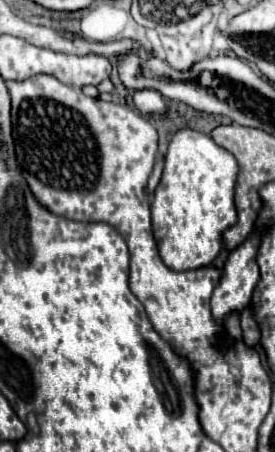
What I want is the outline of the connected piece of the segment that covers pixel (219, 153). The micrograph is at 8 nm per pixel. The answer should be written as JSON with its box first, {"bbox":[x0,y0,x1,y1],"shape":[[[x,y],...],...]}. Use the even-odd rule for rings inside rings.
{"bbox":[152,129,238,271],"shape":[[[180,129],[174,133],[168,153],[166,165],[162,171],[162,179],[154,191],[152,201],[152,225],[154,237],[158,241],[158,251],[162,261],[174,271],[190,271],[208,267],[222,249],[222,235],[228,227],[232,227],[238,219],[236,205],[234,205],[234,183],[238,175],[238,163],[234,155],[220,145],[206,133],[194,129]]]}

